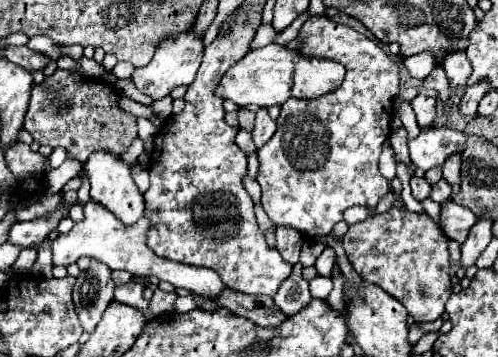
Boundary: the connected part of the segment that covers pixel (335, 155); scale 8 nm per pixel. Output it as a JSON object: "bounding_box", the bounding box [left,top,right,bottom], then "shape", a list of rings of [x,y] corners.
{"bounding_box":[258,16,400,236],"shape":[[[310,16],[298,38],[302,46],[298,52],[302,56],[326,58],[344,64],[348,76],[342,86],[332,94],[324,94],[314,100],[288,98],[280,106],[280,116],[276,120],[274,136],[258,150],[260,172],[258,184],[262,186],[262,206],[270,220],[278,226],[290,226],[306,236],[330,234],[334,224],[342,220],[342,214],[350,206],[376,206],[378,200],[390,190],[388,180],[378,172],[378,158],[386,138],[390,136],[392,100],[400,92],[400,66],[378,46],[378,42],[366,38],[350,26],[334,24],[328,16]]]}

